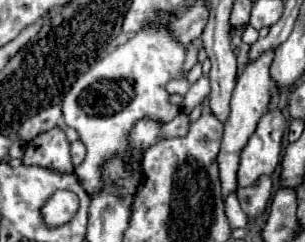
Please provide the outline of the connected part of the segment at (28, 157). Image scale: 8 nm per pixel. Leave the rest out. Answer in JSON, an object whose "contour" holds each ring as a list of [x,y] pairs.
{"contour":[[[59,126],[47,132],[41,132],[31,142],[25,144],[21,164],[51,168],[59,173],[74,173],[75,168],[73,168],[71,154],[69,154],[67,134]]]}

